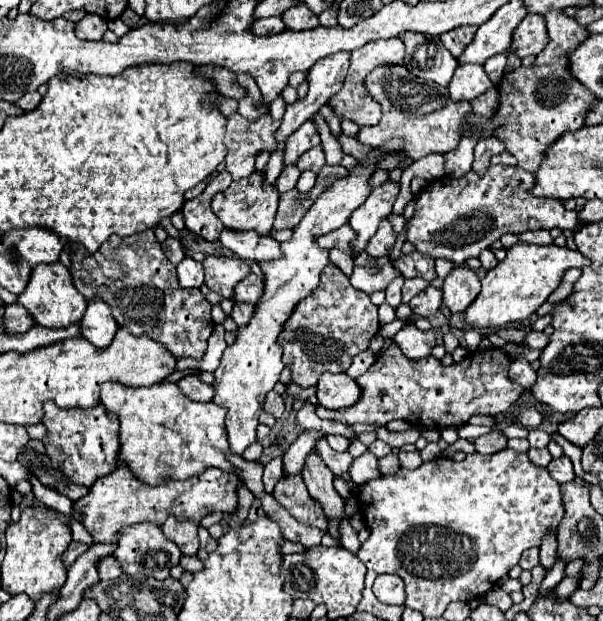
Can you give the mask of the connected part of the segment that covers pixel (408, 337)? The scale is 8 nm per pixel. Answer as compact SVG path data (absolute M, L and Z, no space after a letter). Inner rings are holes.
M407 322L407 326L393 336L393 342L401 346L401 352L407 358L421 360L421 358L431 356L431 350L435 348L435 334L433 330L421 332L415 328L413 322Z

